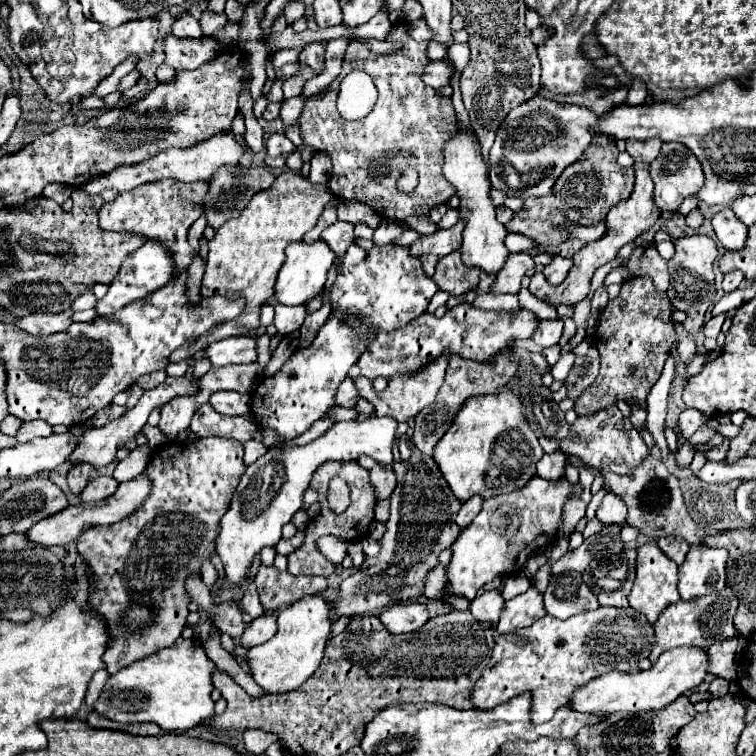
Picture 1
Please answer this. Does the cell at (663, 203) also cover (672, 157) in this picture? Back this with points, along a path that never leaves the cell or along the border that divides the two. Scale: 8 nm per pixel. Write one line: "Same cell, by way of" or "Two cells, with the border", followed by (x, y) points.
Same cell, by way of (663, 181)

